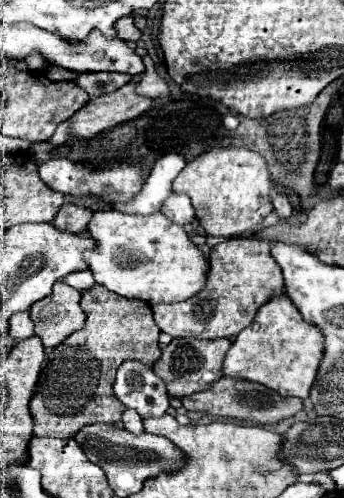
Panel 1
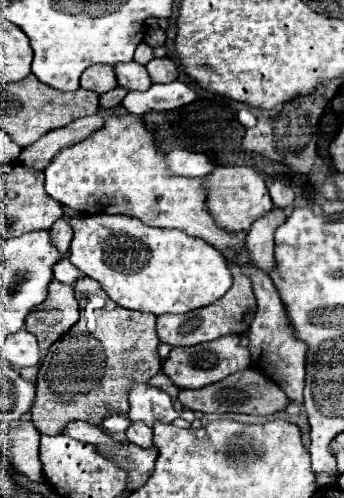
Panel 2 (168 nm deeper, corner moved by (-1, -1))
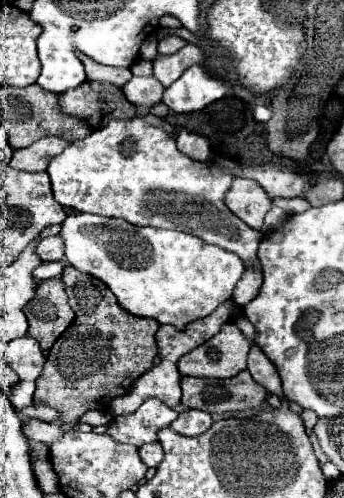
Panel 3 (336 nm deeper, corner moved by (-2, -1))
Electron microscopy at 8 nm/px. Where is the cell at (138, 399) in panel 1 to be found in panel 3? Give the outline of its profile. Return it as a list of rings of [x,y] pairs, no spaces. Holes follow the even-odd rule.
[[[150,398],[134,414],[116,416],[110,422],[106,434],[118,444],[132,444],[140,448],[148,442],[158,442],[158,430],[170,426],[176,418],[176,410],[168,408],[164,402],[156,398]]]

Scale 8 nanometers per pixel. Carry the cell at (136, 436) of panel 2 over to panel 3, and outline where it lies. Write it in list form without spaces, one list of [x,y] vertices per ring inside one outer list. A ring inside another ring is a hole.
[[[158,442],[148,444],[148,446],[142,446],[138,452],[140,452],[142,462],[144,462],[148,468],[158,468],[158,464],[162,462],[162,446],[160,446]]]

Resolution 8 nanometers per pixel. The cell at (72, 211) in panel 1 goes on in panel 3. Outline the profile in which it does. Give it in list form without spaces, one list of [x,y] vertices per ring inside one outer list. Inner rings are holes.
[[[48,236],[38,242],[36,254],[40,256],[42,262],[64,260],[64,242],[60,242],[60,236]]]

